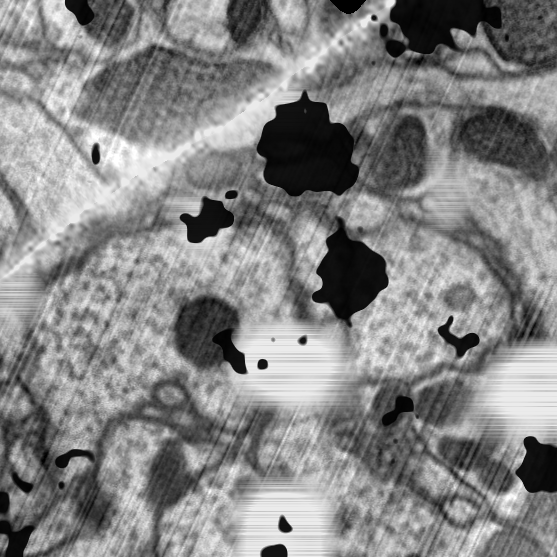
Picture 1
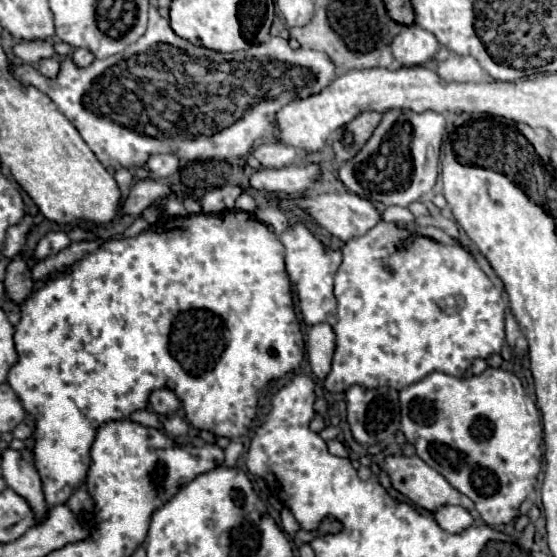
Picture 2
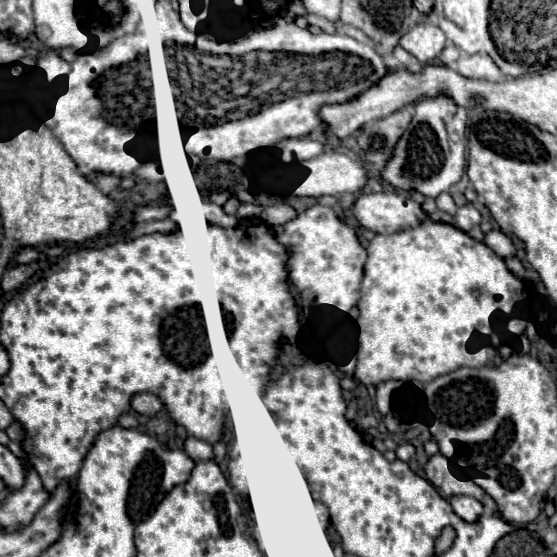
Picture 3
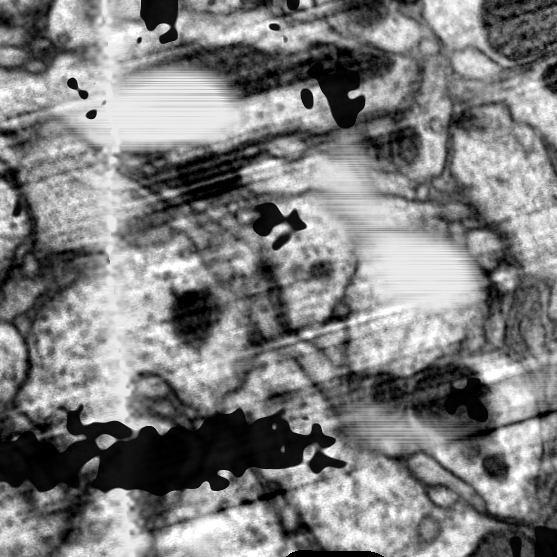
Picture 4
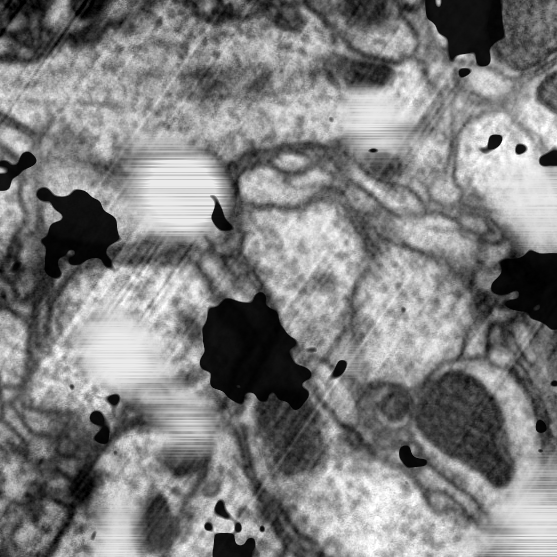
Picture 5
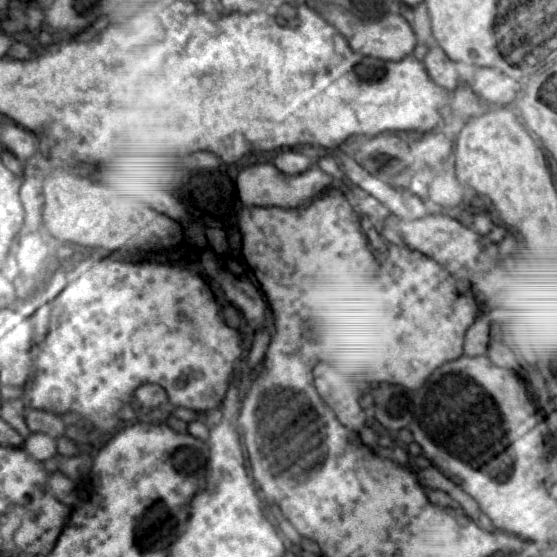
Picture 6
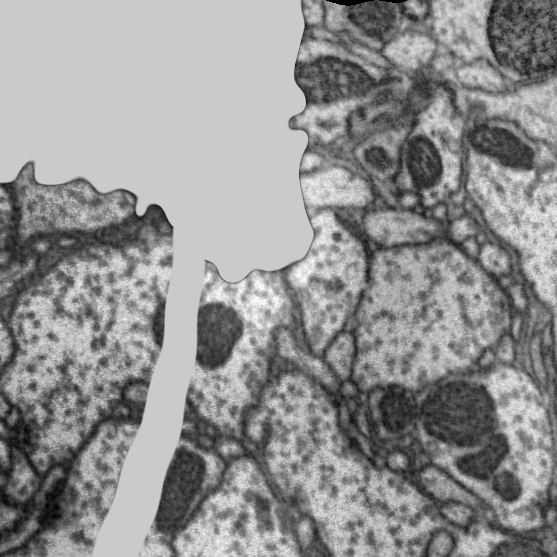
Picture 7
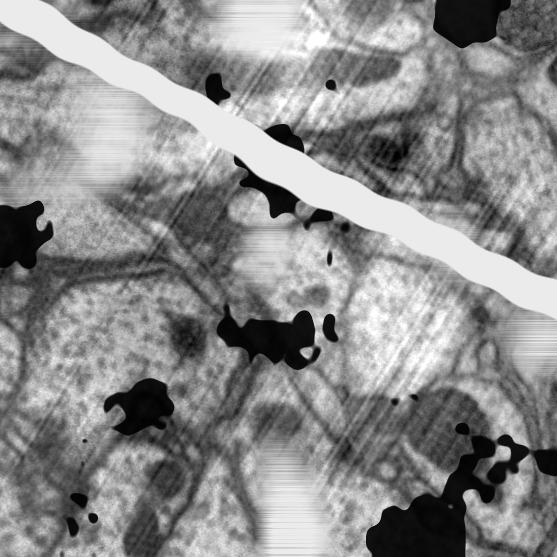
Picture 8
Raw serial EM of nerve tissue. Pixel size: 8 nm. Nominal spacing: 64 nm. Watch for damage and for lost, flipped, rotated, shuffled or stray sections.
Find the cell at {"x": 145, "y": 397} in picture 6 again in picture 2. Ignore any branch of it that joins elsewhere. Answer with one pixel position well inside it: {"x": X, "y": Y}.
{"x": 164, "y": 402}

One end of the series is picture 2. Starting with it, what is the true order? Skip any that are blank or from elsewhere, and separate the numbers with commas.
2, 1, 3, 7, 4, 8, 5, 6

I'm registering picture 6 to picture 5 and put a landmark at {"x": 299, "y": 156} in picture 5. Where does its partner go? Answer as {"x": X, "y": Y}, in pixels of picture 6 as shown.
{"x": 299, "y": 156}

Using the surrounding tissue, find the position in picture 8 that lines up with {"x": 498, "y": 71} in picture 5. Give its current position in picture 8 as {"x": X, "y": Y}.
{"x": 508, "y": 51}

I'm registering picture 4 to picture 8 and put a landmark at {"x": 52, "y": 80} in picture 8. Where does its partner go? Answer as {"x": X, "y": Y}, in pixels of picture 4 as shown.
{"x": 61, "y": 74}

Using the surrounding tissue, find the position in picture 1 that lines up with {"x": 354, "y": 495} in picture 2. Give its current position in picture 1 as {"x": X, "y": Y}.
{"x": 362, "y": 489}

